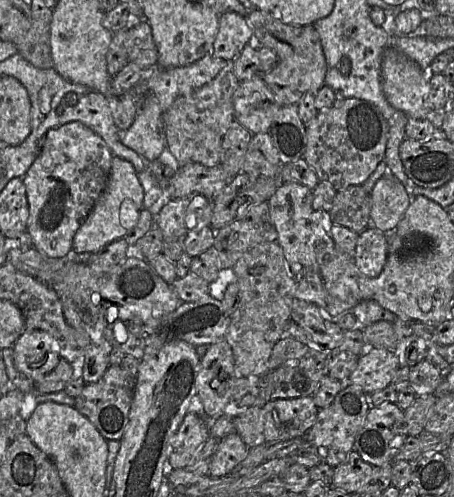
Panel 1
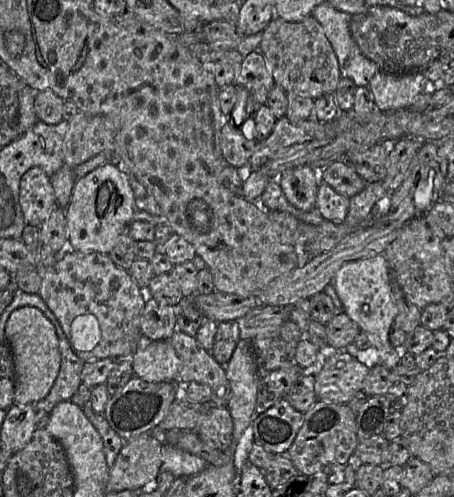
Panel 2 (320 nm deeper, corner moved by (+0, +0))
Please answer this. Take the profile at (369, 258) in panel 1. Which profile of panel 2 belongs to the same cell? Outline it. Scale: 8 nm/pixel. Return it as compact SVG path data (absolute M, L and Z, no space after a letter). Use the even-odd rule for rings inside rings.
M375 254L343 265L332 281L343 305L344 312L365 333L379 354L380 363L389 370L400 364L402 349L394 348L389 340L389 332L397 315L397 307L390 288L390 271L383 254Z

